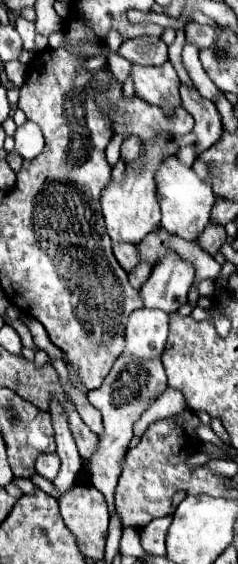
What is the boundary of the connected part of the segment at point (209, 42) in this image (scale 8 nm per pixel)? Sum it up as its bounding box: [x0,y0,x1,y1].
[186,21,220,49]

